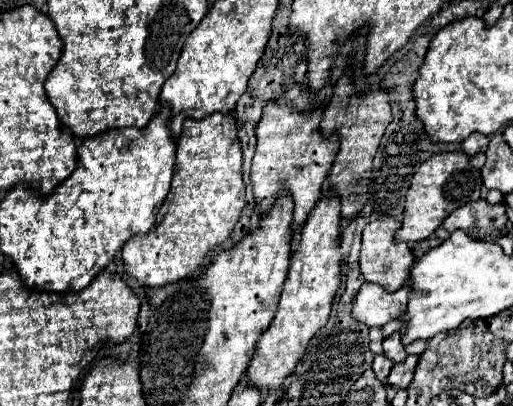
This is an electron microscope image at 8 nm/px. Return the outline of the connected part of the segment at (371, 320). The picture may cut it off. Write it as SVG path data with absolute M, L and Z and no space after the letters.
M364 283L354 299L352 315L368 327L384 327L388 321L404 315L410 293L410 285L404 285L398 291L390 293L382 285Z

